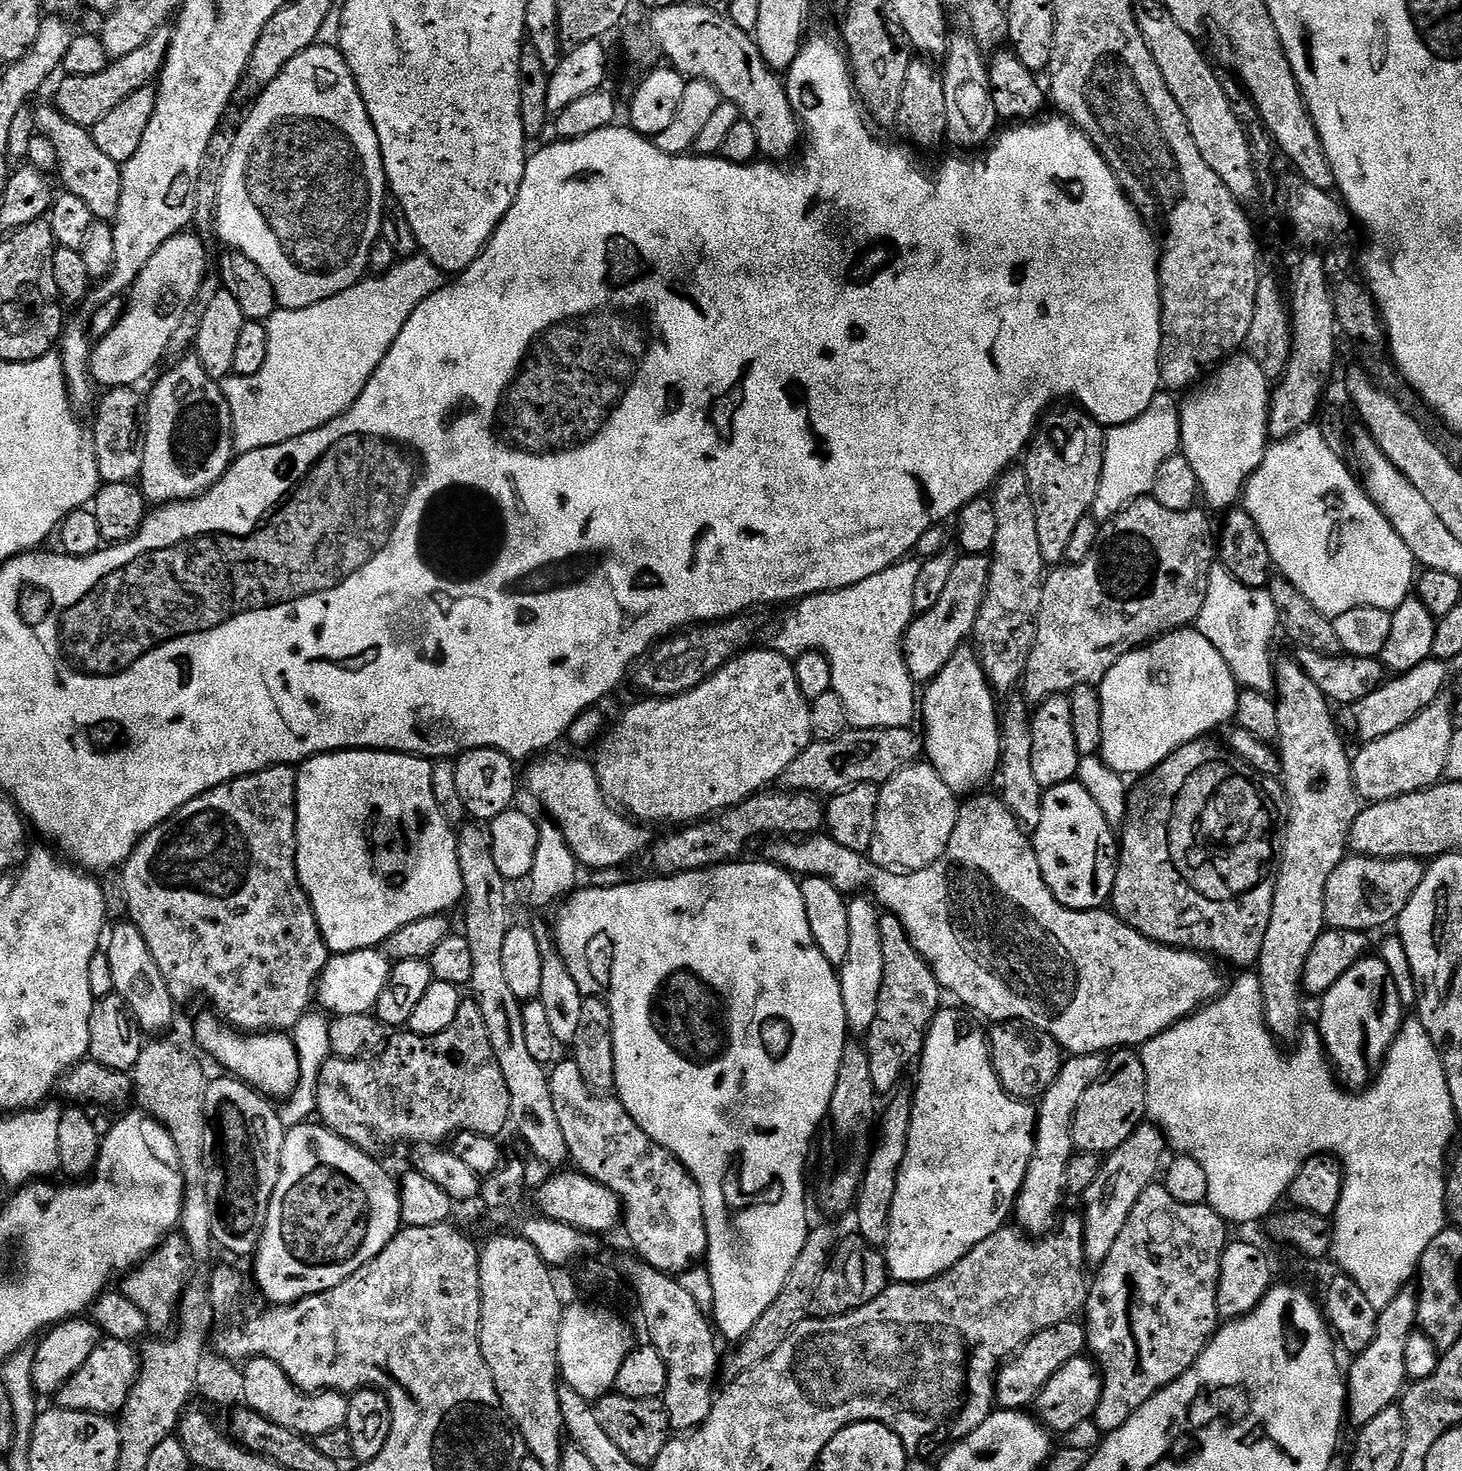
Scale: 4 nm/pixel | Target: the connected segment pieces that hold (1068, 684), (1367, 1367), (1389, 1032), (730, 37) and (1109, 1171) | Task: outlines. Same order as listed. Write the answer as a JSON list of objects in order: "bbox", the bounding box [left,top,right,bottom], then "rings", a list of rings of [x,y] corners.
[{"bbox":[1022,498,1218,706],"rings":[[[1151,498],[1134,500],[1111,520],[1101,523],[1094,550],[1081,564],[1065,563],[1045,575],[1036,637],[1022,681],[1022,695],[1029,705],[1038,706],[1050,696],[1067,694],[1074,686],[1098,686],[1110,666],[1127,652],[1142,648],[1167,632],[1195,625],[1202,602],[1206,602],[1208,576],[1218,556],[1214,528],[1212,532],[1207,514],[1200,511],[1199,507],[1185,512],[1166,510],[1162,502]]]},{"bbox":[1346,1290,1417,1426],"rings":[[[1405,1290],[1396,1295],[1390,1306],[1379,1309],[1376,1317],[1376,1337],[1366,1350],[1346,1368],[1346,1416],[1356,1426],[1370,1422],[1382,1410],[1393,1407],[1406,1387],[1406,1338],[1417,1327],[1416,1292]]]},{"bbox":[1318,954,1406,1090],"rings":[[[1368,954],[1358,961],[1330,990],[1319,997],[1320,1025],[1318,1031],[1339,1083],[1348,1090],[1363,1090],[1372,1083],[1388,1055],[1392,1039],[1400,1030],[1406,1012],[1401,1007],[1398,989],[1389,967],[1379,955]]]},{"bbox":[646,2,802,162],"rings":[[[673,2],[668,8],[655,9],[649,16],[652,17],[649,18],[646,28],[656,40],[663,59],[681,76],[688,80],[705,80],[710,86],[719,90],[727,103],[736,104],[742,120],[754,130],[754,138],[757,139],[761,157],[772,162],[784,162],[796,147],[796,151],[801,147],[802,125],[800,119],[796,117],[796,110],[790,106],[785,81],[769,68],[759,52],[755,39],[749,33],[741,30],[727,15],[714,12],[700,2],[696,4]]]},{"bbox":[1082,1123,1166,1266],"rings":[[[1155,1123],[1139,1124],[1130,1138],[1122,1142],[1112,1152],[1103,1157],[1098,1178],[1090,1182],[1090,1190],[1086,1190],[1082,1197],[1084,1209],[1084,1256],[1089,1265],[1098,1266],[1106,1262],[1106,1254],[1110,1254],[1118,1234],[1122,1234],[1122,1226],[1126,1226],[1126,1218],[1130,1218],[1130,1210],[1134,1210],[1134,1202],[1142,1198],[1142,1190],[1157,1183],[1162,1172],[1160,1159],[1164,1156],[1166,1141],[1164,1133]]]}]

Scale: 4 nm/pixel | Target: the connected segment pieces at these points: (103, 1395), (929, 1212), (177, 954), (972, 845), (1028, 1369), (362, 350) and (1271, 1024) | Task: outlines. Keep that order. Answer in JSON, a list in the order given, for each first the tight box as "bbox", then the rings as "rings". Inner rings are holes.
[{"bbox":[54,1338,140,1417],"rings":[[[104,1338],[85,1364],[54,1395],[55,1407],[115,1417],[124,1411],[126,1398],[140,1372],[140,1353],[127,1340]]]},{"bbox":[883,1006,1036,1284],"rings":[[[944,1006],[937,1012],[935,1018],[932,1019],[932,1024],[924,1033],[924,1050],[918,1057],[920,1077],[917,1078],[916,1084],[914,1083],[910,1138],[906,1146],[906,1158],[902,1162],[898,1174],[898,1190],[894,1190],[894,1202],[888,1223],[888,1243],[883,1249],[884,1260],[888,1263],[888,1275],[897,1284],[921,1284],[932,1280],[938,1274],[950,1270],[950,1266],[954,1266],[954,1262],[966,1258],[966,1254],[970,1250],[974,1250],[974,1246],[978,1246],[978,1242],[986,1242],[986,1238],[990,1238],[990,1234],[1005,1227],[1013,1215],[1016,1196],[1020,1193],[1028,1163],[1032,1160],[1032,1151],[1036,1148],[1036,1108],[1008,1095],[1007,1090],[998,1082],[998,1074],[992,1065],[992,1053],[985,1029],[980,1029],[975,1024],[977,1021],[967,1011],[961,1010],[959,1007],[956,1008]]]},{"bbox":[122,764,330,1034],"rings":[[[278,764],[275,768],[263,768],[261,772],[255,772],[249,776],[239,776],[236,780],[226,782],[222,786],[212,788],[206,794],[202,794],[198,798],[194,798],[190,802],[186,802],[186,806],[182,806],[173,814],[167,822],[160,824],[154,830],[147,832],[141,840],[136,844],[136,849],[130,854],[130,858],[125,860],[122,865],[122,875],[124,877],[124,885],[126,886],[126,898],[128,899],[128,915],[127,919],[142,934],[142,938],[146,938],[146,946],[150,946],[150,954],[154,954],[154,962],[158,962],[158,970],[162,970],[162,978],[166,978],[166,986],[170,990],[172,999],[177,1002],[183,1000],[192,1000],[196,995],[205,996],[209,1000],[211,1007],[217,1016],[223,1018],[231,1027],[237,1030],[243,1030],[248,1034],[261,1034],[269,1030],[291,1030],[296,1027],[296,1023],[305,1016],[313,1007],[314,997],[318,992],[318,981],[322,970],[328,964],[330,955],[326,942],[320,933],[318,926],[318,918],[314,914],[311,902],[308,901],[308,895],[302,890],[300,879],[296,873],[296,768]]]},{"bbox":[767,795,1226,1056],"rings":[[[973,795],[959,805],[958,819],[954,826],[954,832],[950,834],[946,850],[942,854],[942,858],[938,858],[929,868],[913,872],[880,868],[877,864],[873,864],[865,853],[846,850],[846,846],[838,846],[838,842],[834,842],[832,837],[827,834],[809,834],[803,838],[773,839],[769,843],[772,845],[768,848],[767,859],[771,863],[777,864],[779,868],[784,868],[800,878],[805,876],[826,878],[832,881],[838,891],[845,894],[860,894],[865,891],[864,887],[868,887],[867,891],[870,893],[871,899],[885,913],[896,916],[898,922],[902,922],[914,950],[918,950],[918,954],[931,966],[933,974],[936,975],[936,981],[940,983],[941,989],[947,995],[949,992],[954,999],[961,1000],[961,1002],[956,1002],[963,1005],[969,1013],[975,1014],[977,1017],[985,1016],[988,1022],[1021,1020],[1027,1024],[1033,1024],[1038,1030],[1054,1037],[1061,1049],[1073,1056],[1094,1054],[1095,1052],[1108,1054],[1113,1050],[1135,1049],[1137,1046],[1150,1042],[1150,1038],[1162,1034],[1170,1026],[1174,1026],[1179,1020],[1184,1020],[1192,1015],[1197,1008],[1207,1004],[1210,1000],[1215,1000],[1223,993],[1226,980],[1220,977],[1220,972],[1216,969],[1218,964],[1215,959],[1198,952],[1186,952],[1183,948],[1168,948],[1164,944],[1156,944],[1142,934],[1138,934],[1138,930],[1134,930],[1128,924],[1123,924],[1116,917],[1116,913],[1111,910],[1079,912],[1057,902],[1042,878],[1042,870],[1038,866],[1036,852],[1032,849],[1029,833],[1025,831],[1020,821],[1014,818],[1014,814],[1010,814],[1010,810],[1004,805],[1004,801],[1000,799],[999,795],[984,795]]]},{"bbox":[996,1318,1088,1412],"rings":[[[1073,1318],[1066,1322],[1058,1322],[1058,1326],[1050,1326],[1042,1330],[1030,1342],[1016,1353],[1010,1360],[1000,1365],[996,1373],[996,1408],[1006,1412],[1018,1412],[1033,1407],[1038,1394],[1074,1358],[1078,1358],[1088,1343],[1088,1330],[1079,1319]]]},{"bbox":[222,254,446,454],"rings":[[[417,254],[401,259],[385,276],[365,278],[359,284],[355,284],[350,290],[346,290],[342,294],[334,294],[334,298],[326,298],[314,306],[306,306],[305,308],[277,307],[273,316],[266,321],[268,337],[270,338],[270,351],[266,353],[266,366],[262,366],[262,370],[258,370],[258,374],[253,376],[237,376],[233,374],[223,381],[222,384],[224,397],[230,406],[230,414],[232,415],[233,449],[237,453],[243,454],[253,452],[254,450],[262,450],[266,446],[278,446],[282,442],[290,442],[290,438],[298,438],[302,434],[310,434],[310,430],[318,430],[322,426],[329,424],[334,418],[338,418],[342,413],[348,411],[353,402],[360,397],[365,386],[370,382],[370,378],[377,366],[382,362],[382,358],[386,358],[394,338],[398,338],[398,334],[402,330],[402,326],[406,326],[410,314],[414,314],[414,310],[418,310],[418,306],[422,302],[426,302],[426,298],[430,298],[430,294],[434,294],[437,290],[444,287],[445,283],[446,276],[445,273],[440,271],[440,267],[434,261],[428,259],[427,256]]]},{"bbox":[1258,659,1362,1042],"rings":[[[1277,659],[1274,667],[1276,670],[1274,703],[1276,705],[1278,734],[1280,735],[1278,741],[1278,768],[1282,773],[1282,787],[1286,801],[1286,820],[1288,816],[1288,825],[1284,828],[1284,845],[1282,845],[1281,848],[1279,845],[1278,848],[1278,867],[1276,869],[1276,885],[1274,886],[1274,906],[1270,910],[1270,926],[1266,930],[1266,938],[1262,938],[1262,950],[1260,951],[1260,958],[1258,961],[1258,975],[1260,978],[1260,998],[1264,1006],[1264,1021],[1268,1023],[1268,1031],[1276,1037],[1277,1041],[1285,1042],[1284,1040],[1289,1040],[1289,1042],[1292,1042],[1299,1037],[1302,1031],[1302,1025],[1300,1025],[1300,996],[1302,997],[1300,974],[1304,969],[1306,958],[1310,954],[1310,950],[1314,950],[1314,942],[1318,942],[1318,938],[1326,930],[1324,922],[1324,894],[1326,892],[1326,882],[1330,878],[1330,874],[1334,874],[1336,867],[1346,859],[1348,835],[1352,829],[1354,818],[1358,818],[1358,814],[1362,807],[1362,801],[1360,797],[1357,796],[1356,787],[1352,781],[1350,752],[1347,752],[1347,750],[1344,749],[1344,740],[1340,737],[1340,732],[1336,729],[1335,722],[1332,721],[1332,711],[1334,711],[1333,705],[1322,694],[1322,690],[1318,690],[1318,686],[1314,686],[1314,682],[1310,682],[1306,670],[1302,670],[1302,666],[1296,659]]]}]

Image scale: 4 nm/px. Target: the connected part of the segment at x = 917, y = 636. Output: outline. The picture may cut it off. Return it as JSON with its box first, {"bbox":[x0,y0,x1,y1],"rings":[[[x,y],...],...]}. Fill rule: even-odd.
{"bbox":[902,555,991,685],"rings":[[[961,555],[954,566],[954,574],[950,574],[950,583],[946,585],[938,606],[934,606],[934,610],[919,613],[908,625],[902,641],[904,661],[906,670],[917,685],[927,685],[928,681],[935,678],[942,666],[946,666],[946,662],[954,658],[959,648],[965,647],[967,640],[964,639],[967,636],[969,639],[975,633],[978,610],[982,610],[991,565],[991,559],[987,555]]]}

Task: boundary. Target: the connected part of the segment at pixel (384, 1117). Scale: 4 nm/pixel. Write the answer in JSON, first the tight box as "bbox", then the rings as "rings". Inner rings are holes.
{"bbox":[315,999,510,1150],"rings":[[[461,999],[454,1022],[438,1034],[419,1036],[417,1032],[400,1030],[392,1035],[371,1058],[346,1060],[343,1056],[332,1056],[324,1063],[318,1074],[315,1110],[324,1127],[365,1150],[373,1150],[379,1144],[440,1146],[458,1132],[499,1137],[500,1131],[509,1127],[510,1090],[506,1090],[506,1078],[498,1070],[494,1050],[490,1050],[490,1034],[486,1034],[486,1022],[475,1000]]]}

